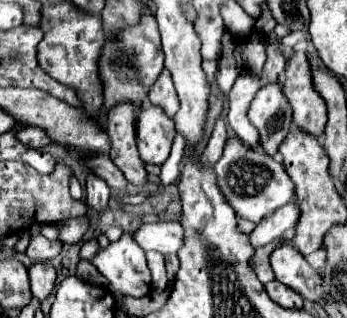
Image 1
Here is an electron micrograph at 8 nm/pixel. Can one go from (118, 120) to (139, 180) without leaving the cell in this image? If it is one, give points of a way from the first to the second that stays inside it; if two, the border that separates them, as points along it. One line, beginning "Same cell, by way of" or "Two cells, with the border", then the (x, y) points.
Same cell, by way of (125, 123), (125, 153), (133, 175)

